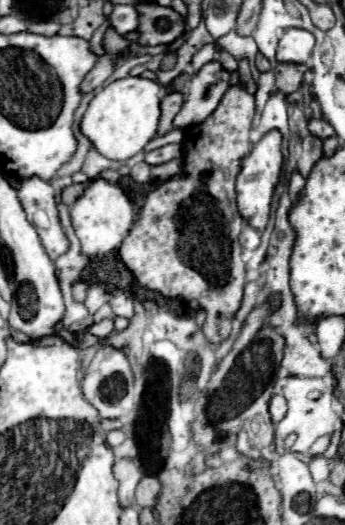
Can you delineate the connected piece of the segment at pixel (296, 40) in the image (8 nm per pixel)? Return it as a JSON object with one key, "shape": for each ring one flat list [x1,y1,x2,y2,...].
{"shape":[[290,27,284,31,282,39,278,41,276,59,282,63,306,63,312,47,314,47,314,35,306,29]]}

